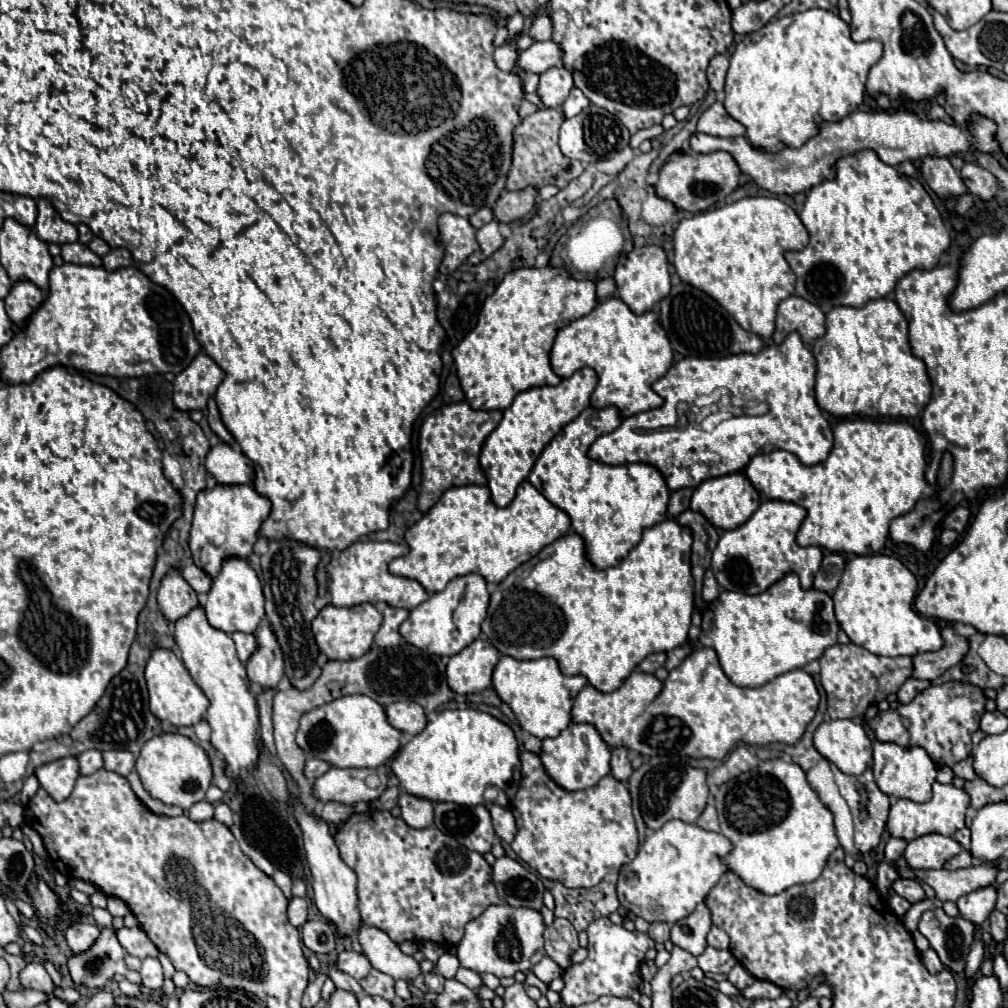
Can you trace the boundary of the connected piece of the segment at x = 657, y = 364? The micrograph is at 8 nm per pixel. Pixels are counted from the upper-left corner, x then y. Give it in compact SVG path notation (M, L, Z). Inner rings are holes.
M619 297L597 303L589 315L563 327L557 333L551 351L551 367L561 379L571 377L571 373L581 367L595 369L599 383L591 395L591 407L617 407L621 417L631 417L663 405L663 399L651 385L667 373L671 363L673 351L667 333L663 333L663 327L659 325L659 315L653 311L635 315Z

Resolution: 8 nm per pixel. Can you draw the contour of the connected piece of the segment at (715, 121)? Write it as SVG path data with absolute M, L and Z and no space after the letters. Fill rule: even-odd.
M713 103L709 109L703 111L703 115L697 121L697 131L717 137L737 137L745 135L743 125L739 125L733 117L727 117L727 111L721 103Z

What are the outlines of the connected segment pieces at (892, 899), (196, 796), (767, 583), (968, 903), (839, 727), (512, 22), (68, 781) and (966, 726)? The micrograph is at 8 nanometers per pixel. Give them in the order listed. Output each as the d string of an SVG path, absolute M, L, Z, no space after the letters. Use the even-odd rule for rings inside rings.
M891 893L888 901L892 911L897 916L900 916L901 914L905 914L911 907L911 904L907 900L903 899L896 893Z
M159 735L147 741L137 757L135 771L153 799L181 809L189 809L197 801L203 801L205 791L211 785L211 763L207 761L207 755L183 735Z
M769 499L761 501L759 509L747 519L747 523L721 533L711 559L711 569L717 583L727 591L757 595L793 571L799 575L801 587L811 589L813 577L823 559L823 551L819 547L799 547L795 543L795 533L805 515L807 511L795 503Z
M987 887L987 889L979 889L975 893L969 893L967 897L959 897L957 907L959 907L959 915L967 921L971 921L973 925L981 925L989 913L995 909L995 887Z
M833 719L819 725L813 737L815 749L847 775L861 775L873 757L873 745L861 723Z
M516 13L508 20L506 27L509 33L506 42L510 41L515 36L516 32L523 30L524 20L525 17L523 17L520 13Z
M65 757L65 759L45 763L45 765L35 769L35 777L37 777L39 785L55 801L65 801L71 795L73 785L75 785L75 781L79 777L77 757Z
M947 681L943 685L927 687L907 705L877 713L869 725L879 741L897 743L901 747L923 747L937 767L953 767L971 755L971 735L979 729L981 715L985 713L985 701L987 697L983 695L981 687L961 681Z

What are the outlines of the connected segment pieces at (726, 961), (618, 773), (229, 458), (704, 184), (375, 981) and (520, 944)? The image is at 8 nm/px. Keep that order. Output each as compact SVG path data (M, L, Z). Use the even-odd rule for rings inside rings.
M707 947L699 957L699 967L703 969L705 975L727 975L731 971L733 965L737 965L735 957L731 955L731 951L719 951L713 947Z
M617 747L611 751L611 775L621 781L621 783L627 783L627 779L631 777L633 769L629 765L629 759L627 759L627 749L623 747Z
M219 443L207 453L205 467L219 485L253 483L253 463L237 447L231 447L227 443Z
M675 153L667 159L667 163L659 171L659 181L655 183L655 193L661 199L667 199L675 205L675 209L683 209L689 213L699 213L713 207L717 201L725 199L731 191L739 187L739 167L729 153Z
M371 969L371 973L367 977L363 977L359 983L363 985L363 991L367 995L379 995L379 997L383 997L387 1001L395 999L395 989L393 989L395 981L393 981L393 977L385 975L385 973L377 971L377 969Z
M507 903L493 905L481 917L467 923L465 935L457 945L457 959L461 967L477 973L493 973L499 979L513 977L517 971L529 971L543 959L543 931L543 917L535 909L515 909Z

